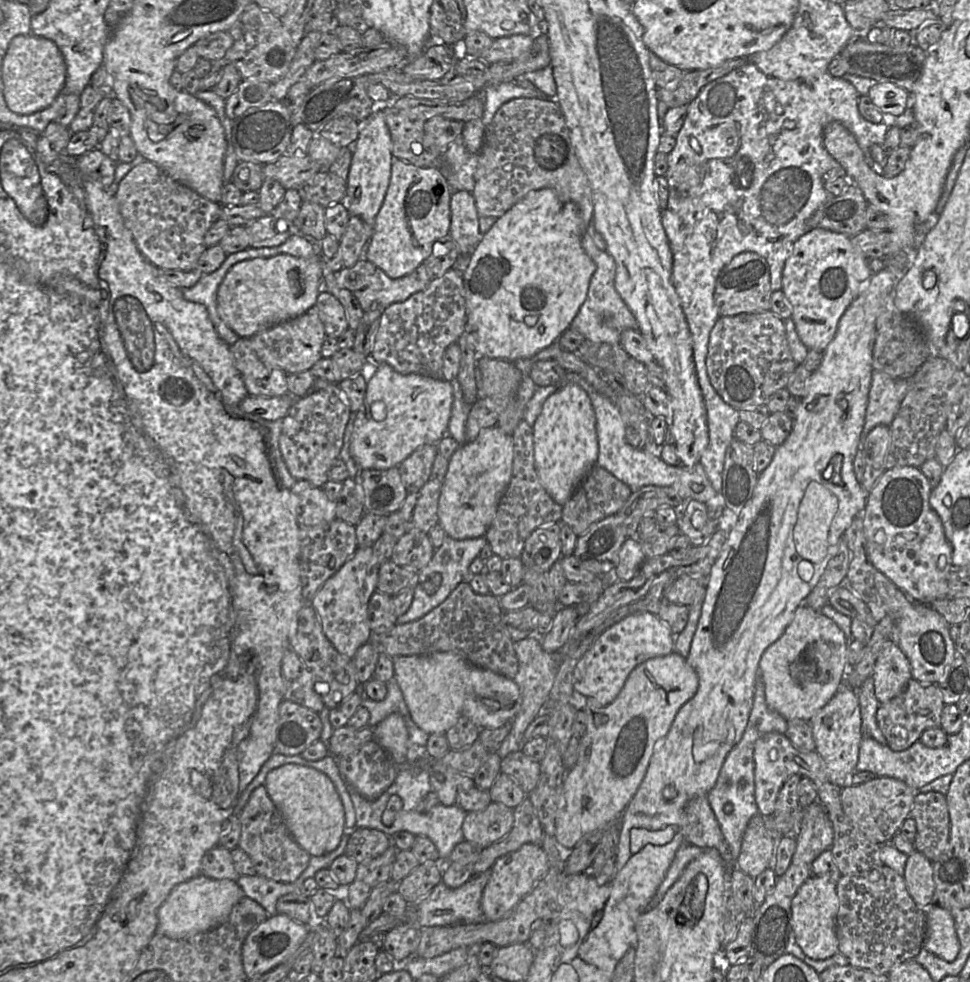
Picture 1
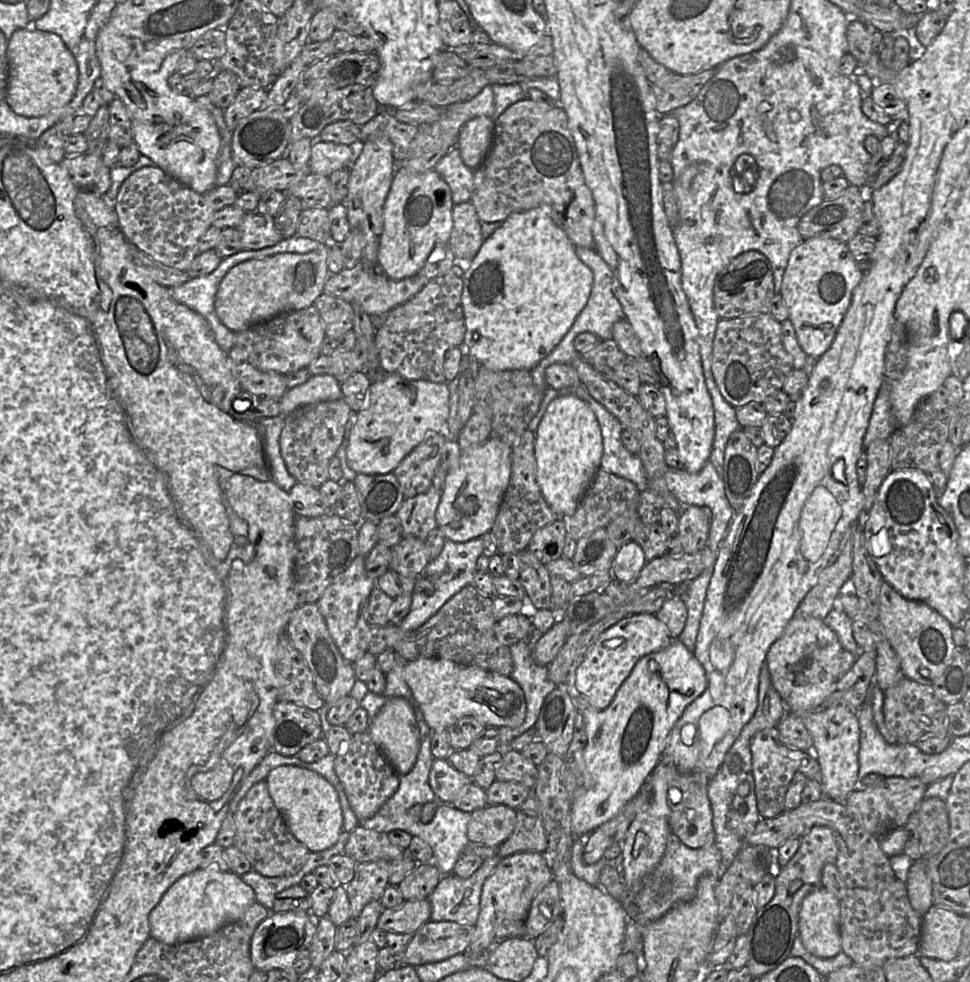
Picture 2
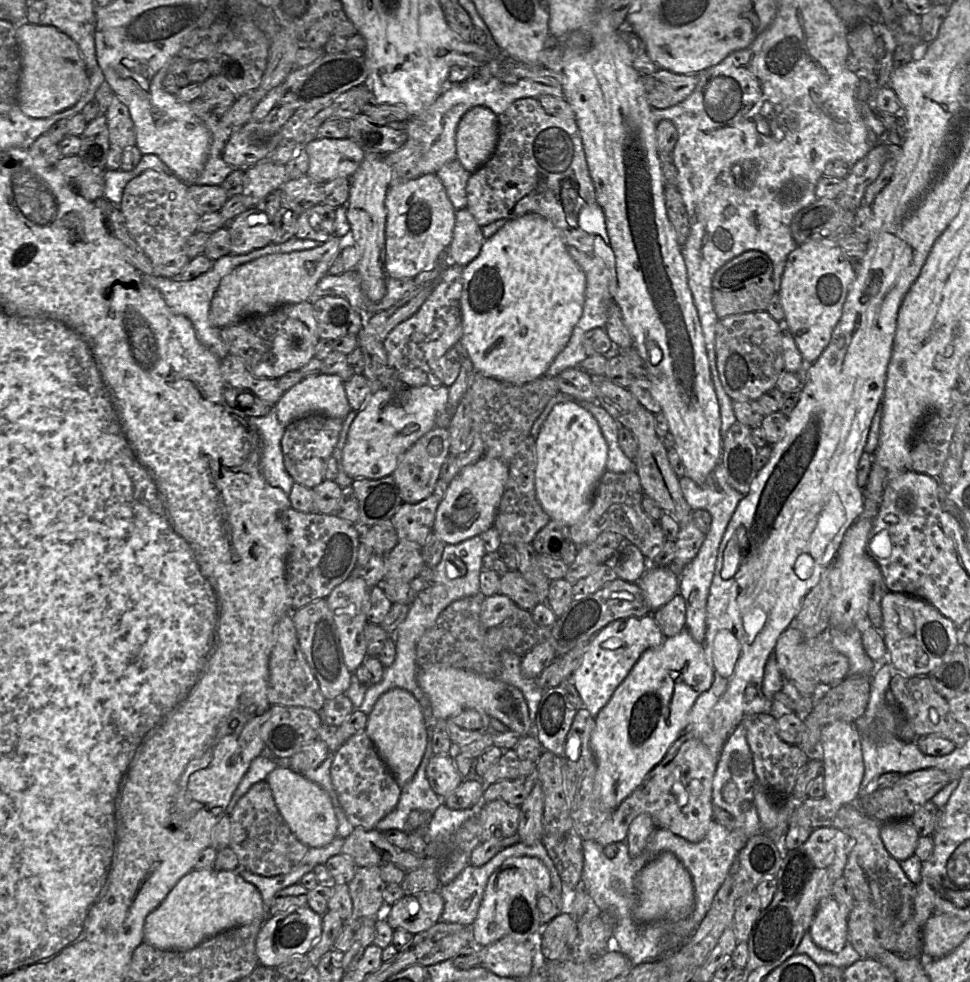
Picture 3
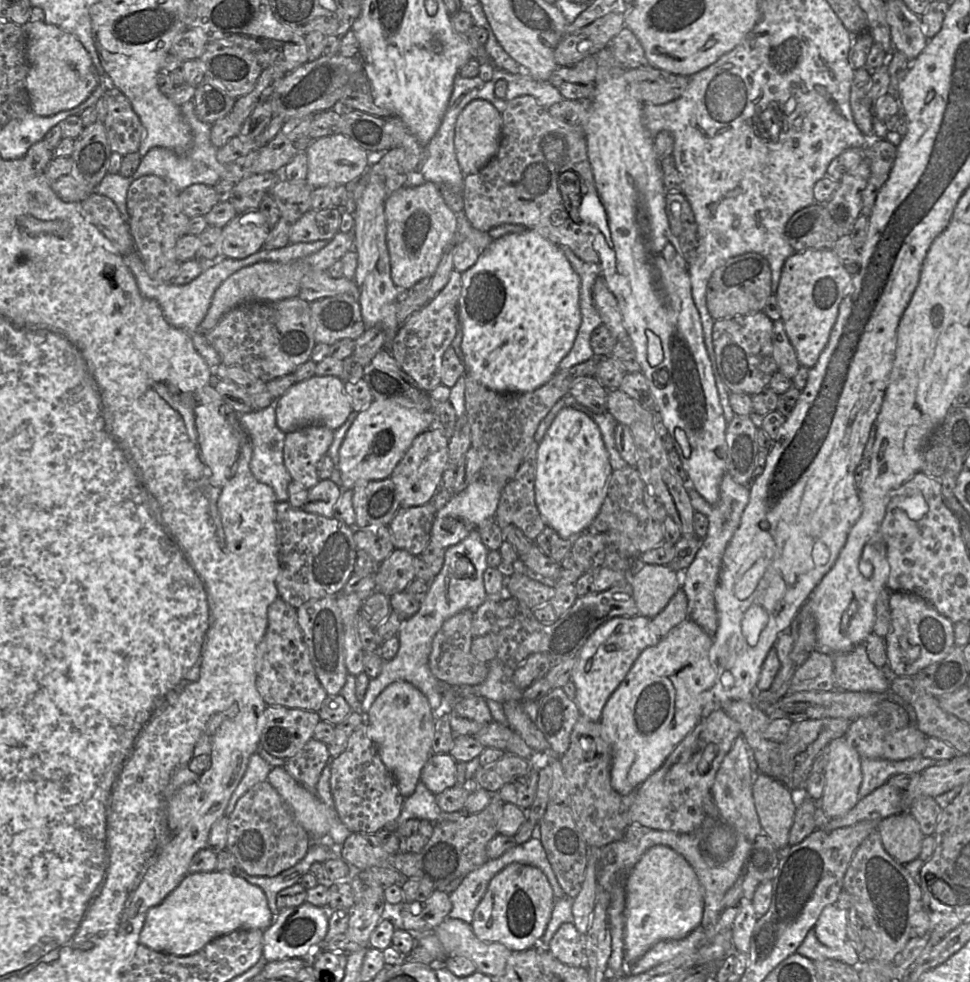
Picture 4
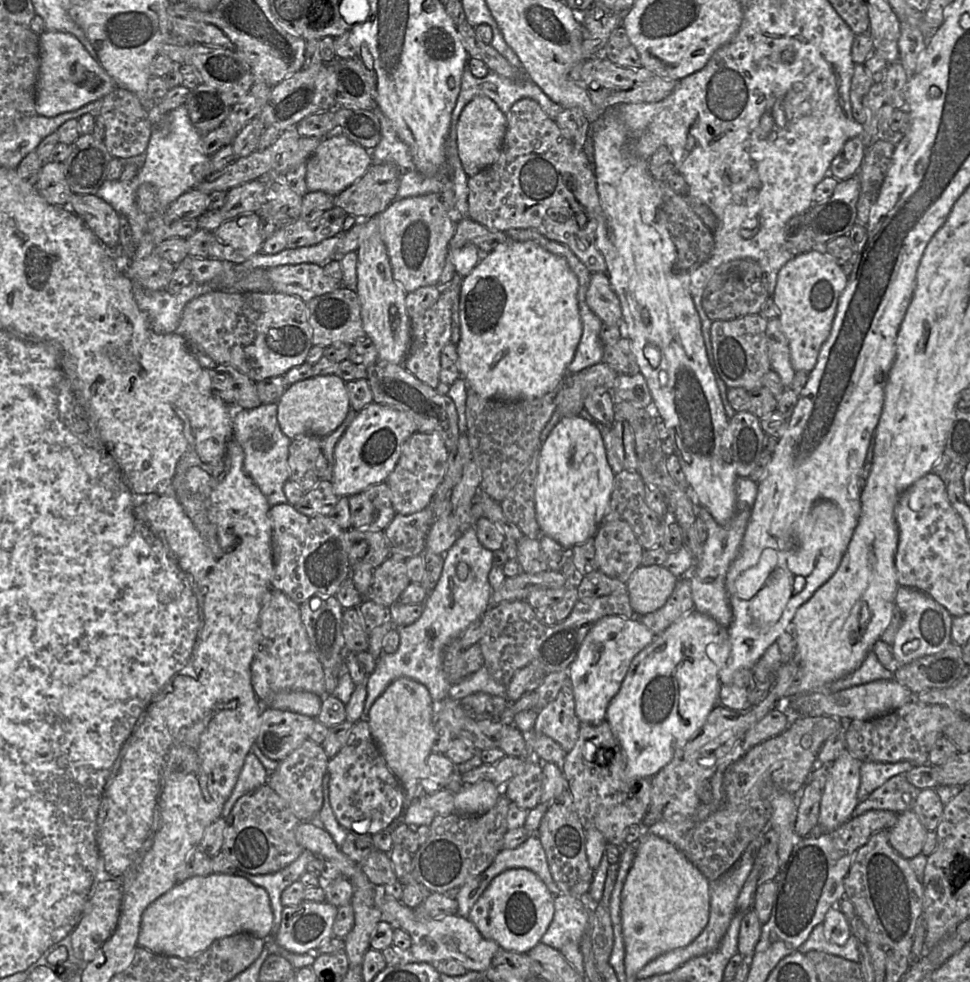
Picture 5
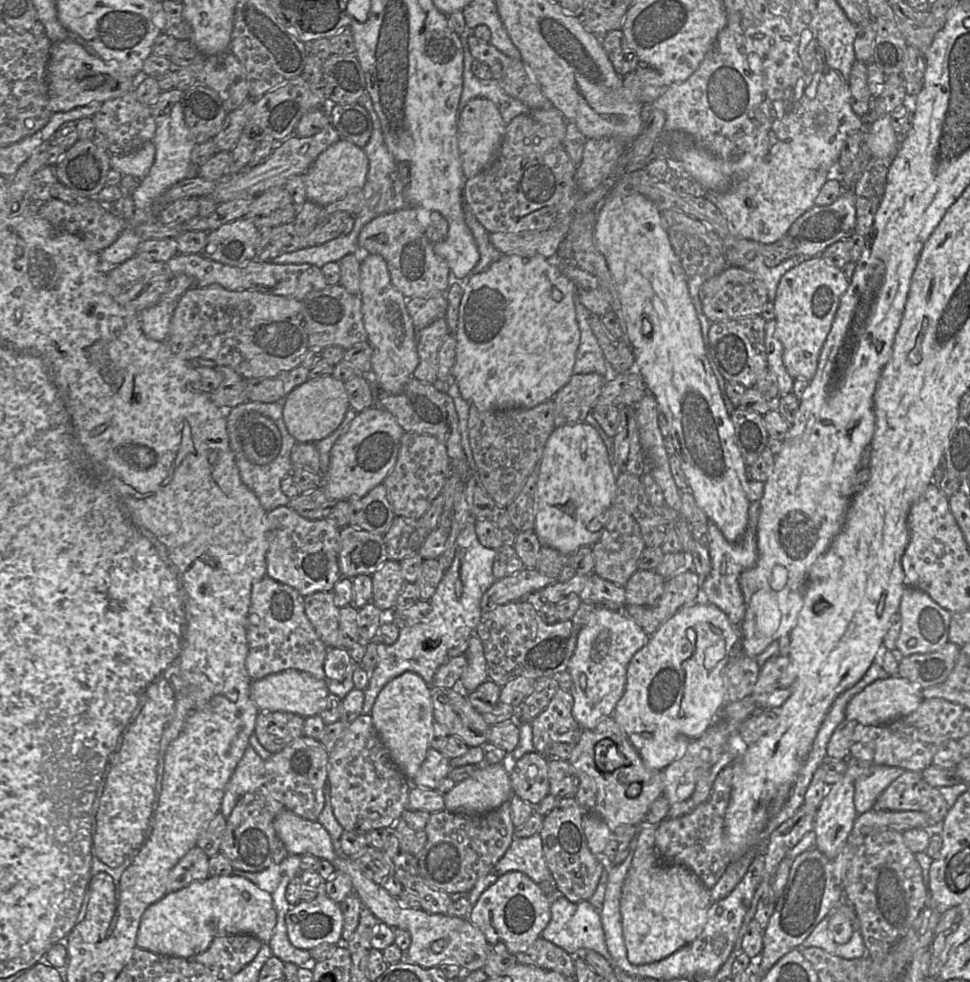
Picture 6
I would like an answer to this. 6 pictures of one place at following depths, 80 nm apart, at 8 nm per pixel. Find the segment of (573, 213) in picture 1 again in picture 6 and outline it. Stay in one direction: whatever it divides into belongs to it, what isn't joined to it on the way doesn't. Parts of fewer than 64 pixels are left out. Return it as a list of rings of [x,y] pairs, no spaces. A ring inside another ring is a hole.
[[[504,254],[486,270],[472,275],[468,281],[464,283],[463,296],[459,307],[458,328],[455,337],[457,346],[453,377],[460,389],[462,397],[469,405],[474,405],[481,411],[535,407],[554,397],[574,374],[573,367],[580,343],[580,329],[576,318],[574,303],[574,283],[542,255],[524,258],[517,254]]]

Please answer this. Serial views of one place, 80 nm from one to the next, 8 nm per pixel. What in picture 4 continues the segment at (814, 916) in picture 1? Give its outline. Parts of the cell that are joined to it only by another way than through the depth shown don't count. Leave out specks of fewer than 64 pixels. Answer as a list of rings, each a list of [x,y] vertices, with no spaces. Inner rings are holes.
[[[836,905],[826,906],[814,925],[817,939],[825,946],[837,948],[848,939],[846,933],[846,916]]]

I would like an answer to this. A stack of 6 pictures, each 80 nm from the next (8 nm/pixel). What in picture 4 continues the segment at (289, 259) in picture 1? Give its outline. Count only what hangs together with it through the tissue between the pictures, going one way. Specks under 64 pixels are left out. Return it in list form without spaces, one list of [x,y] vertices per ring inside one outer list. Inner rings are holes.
[[[338,232],[329,243],[318,252],[288,263],[258,262],[241,268],[230,275],[216,289],[208,312],[200,324],[200,331],[206,335],[214,328],[224,314],[245,302],[275,302],[283,299],[298,297],[303,278],[309,274],[326,271],[333,263],[354,247],[354,233]]]

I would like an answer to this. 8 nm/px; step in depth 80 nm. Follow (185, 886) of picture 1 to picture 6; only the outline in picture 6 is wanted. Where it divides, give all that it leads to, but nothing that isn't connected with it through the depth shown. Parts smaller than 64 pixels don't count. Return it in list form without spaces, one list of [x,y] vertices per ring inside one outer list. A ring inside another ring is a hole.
[[[209,876],[180,890],[169,892],[148,906],[140,920],[136,946],[159,955],[187,958],[205,951],[215,938],[221,936],[250,934],[262,943],[268,943],[275,926],[275,906],[268,892],[241,876]]]

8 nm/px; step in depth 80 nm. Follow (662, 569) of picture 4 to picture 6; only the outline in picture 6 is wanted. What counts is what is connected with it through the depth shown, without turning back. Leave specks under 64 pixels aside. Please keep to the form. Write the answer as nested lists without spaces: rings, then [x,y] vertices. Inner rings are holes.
[[[638,569],[625,585],[628,605],[651,606],[664,591],[666,579],[656,570]]]

